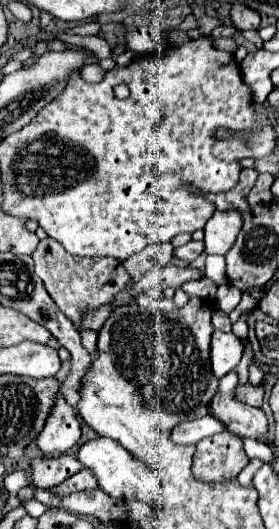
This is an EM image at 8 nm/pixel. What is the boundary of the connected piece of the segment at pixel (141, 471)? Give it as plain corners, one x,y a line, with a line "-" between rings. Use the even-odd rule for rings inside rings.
98,437
94,441
84,443
78,451
78,461
94,471
100,489
104,489
112,497
124,495
126,501
136,499
142,503
156,503
160,499
160,481
156,479
156,475
140,459
134,459
122,445
112,439

